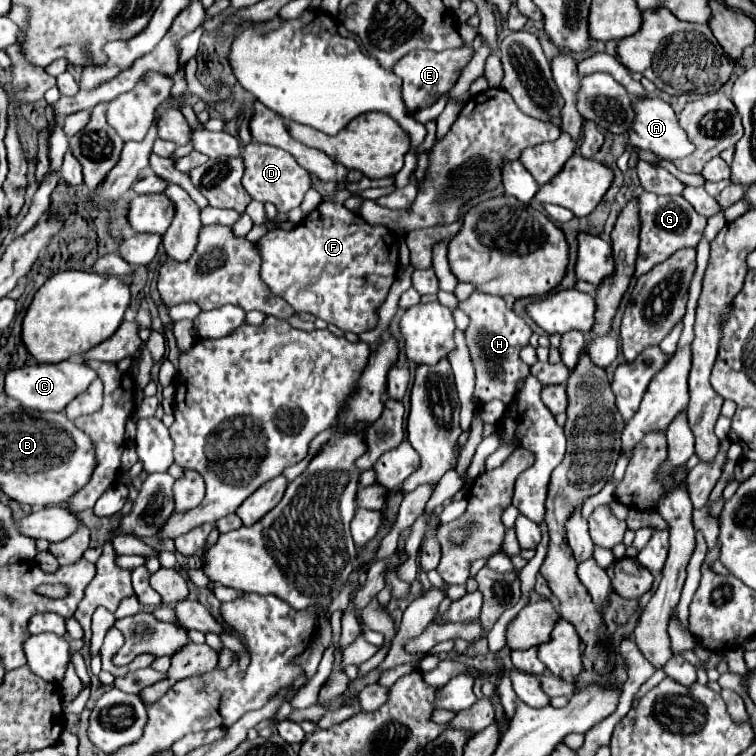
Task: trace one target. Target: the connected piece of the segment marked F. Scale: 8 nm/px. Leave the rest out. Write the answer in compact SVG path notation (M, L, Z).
M320 203L294 231L276 229L258 241L262 257L262 281L270 285L274 295L280 295L296 311L312 313L342 331L364 333L376 327L378 307L384 303L398 269L398 239L380 225L366 223L360 215L348 211L340 203Z

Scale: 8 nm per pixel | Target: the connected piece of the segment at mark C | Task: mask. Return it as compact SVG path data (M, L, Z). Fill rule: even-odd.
M68 359L60 363L40 363L40 365L10 371L6 375L6 395L18 399L26 409L62 411L74 397L84 393L96 377L98 377L96 371L90 365L80 363L78 359Z

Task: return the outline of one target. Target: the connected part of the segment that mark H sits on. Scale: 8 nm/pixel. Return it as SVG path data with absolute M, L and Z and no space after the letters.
M474 291L458 307L470 317L464 337L472 365L476 369L476 387L472 395L476 407L482 407L492 399L510 403L516 395L516 383L530 375L530 367L520 359L520 349L528 345L532 329L512 309L506 307L502 297L484 295L482 291Z

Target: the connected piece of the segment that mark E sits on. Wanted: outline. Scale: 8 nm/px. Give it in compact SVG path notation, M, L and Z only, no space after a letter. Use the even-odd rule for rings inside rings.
M460 47L460 49L446 49L446 51L412 51L408 55L404 55L404 59L400 59L400 63L396 63L396 67L392 69L398 77L402 77L404 85L402 85L402 99L408 107L410 113L416 113L424 107L430 107L442 93L450 91L454 87L454 83L458 81L460 71L466 67L466 63L472 57L472 49L468 47Z

